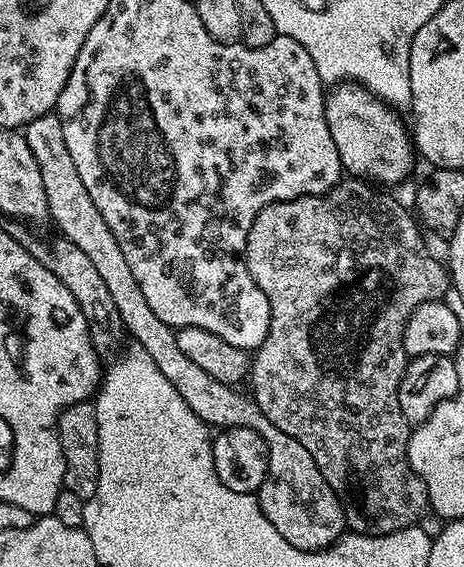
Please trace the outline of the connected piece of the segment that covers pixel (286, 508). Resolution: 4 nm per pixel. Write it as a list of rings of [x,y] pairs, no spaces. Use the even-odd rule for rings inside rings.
[[[55,113],[34,117],[22,134],[26,145],[30,145],[30,153],[34,153],[34,161],[38,161],[38,170],[42,173],[42,186],[46,188],[46,205],[48,219],[56,222],[56,227],[63,238],[69,239],[86,257],[90,257],[94,269],[106,281],[106,289],[110,289],[110,297],[118,309],[118,317],[123,330],[132,334],[131,340],[154,360],[154,365],[178,389],[182,401],[198,413],[203,423],[212,429],[227,429],[229,427],[249,427],[254,429],[268,447],[268,472],[262,481],[258,492],[262,513],[294,545],[302,551],[318,551],[332,546],[341,535],[345,534],[344,505],[340,498],[330,489],[326,477],[318,469],[314,457],[290,433],[282,433],[258,409],[256,400],[251,394],[244,395],[233,384],[223,383],[203,369],[198,369],[182,349],[176,344],[176,331],[166,321],[158,321],[154,309],[150,309],[142,288],[134,278],[130,264],[118,249],[118,241],[114,241],[114,233],[110,233],[110,225],[102,221],[102,213],[90,201],[90,193],[86,193],[86,185],[82,185],[82,177],[78,177],[78,169],[70,157],[70,149],[66,149],[66,136],[62,134],[62,121]]]

